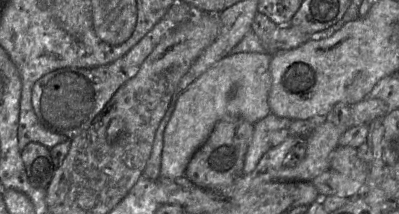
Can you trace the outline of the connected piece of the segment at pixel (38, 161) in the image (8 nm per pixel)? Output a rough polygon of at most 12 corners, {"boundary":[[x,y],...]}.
{"boundary":[[49,149],[20,150],[30,183],[46,188],[54,172]]}

